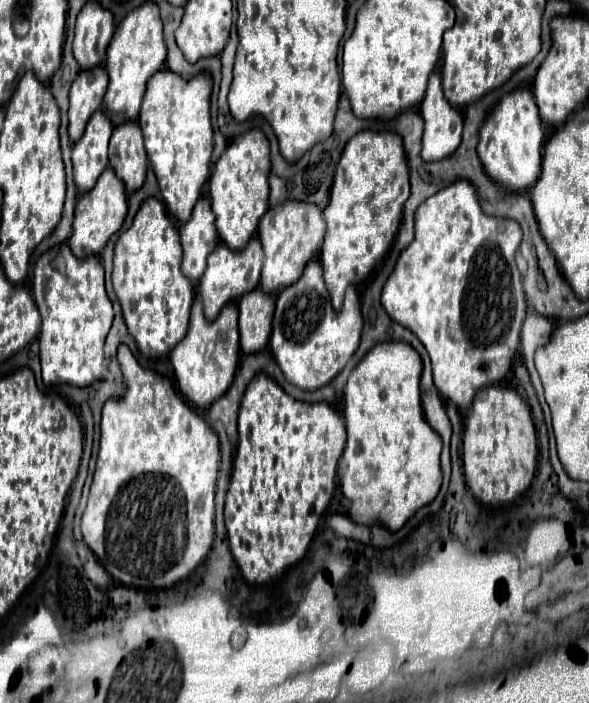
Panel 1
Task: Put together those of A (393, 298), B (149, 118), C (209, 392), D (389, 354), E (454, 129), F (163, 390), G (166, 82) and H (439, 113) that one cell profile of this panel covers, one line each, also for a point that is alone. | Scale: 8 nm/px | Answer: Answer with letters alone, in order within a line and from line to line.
A
B G
C
D
E H
F

